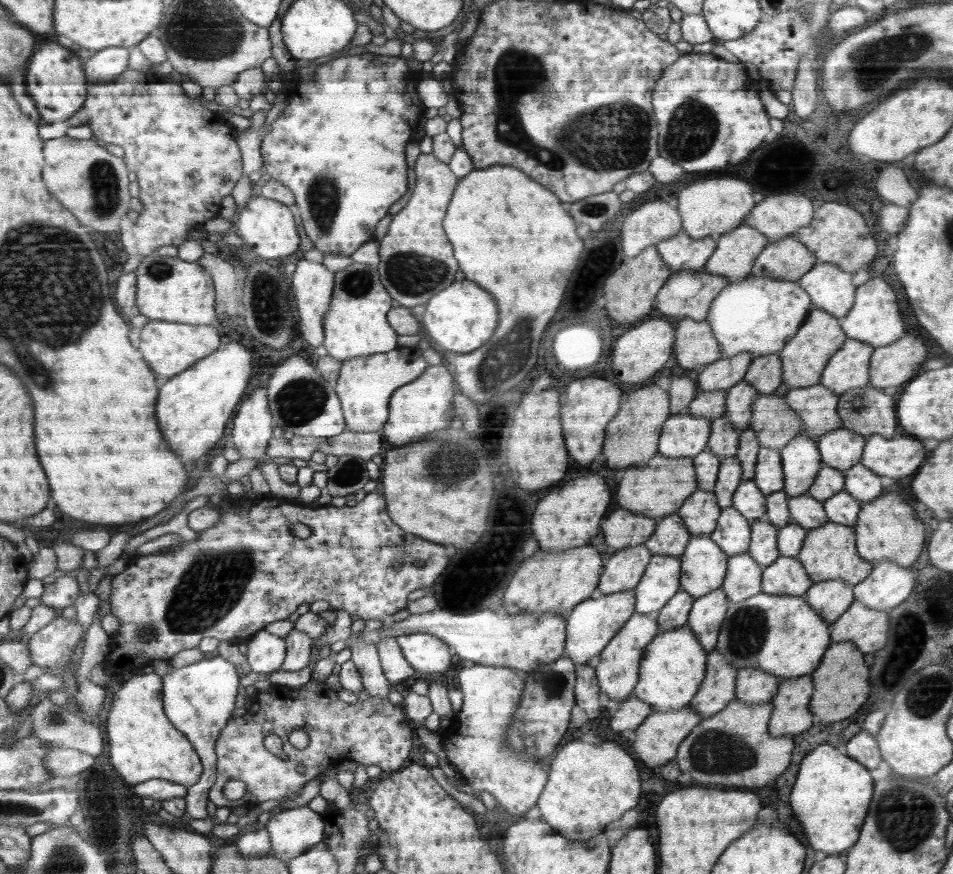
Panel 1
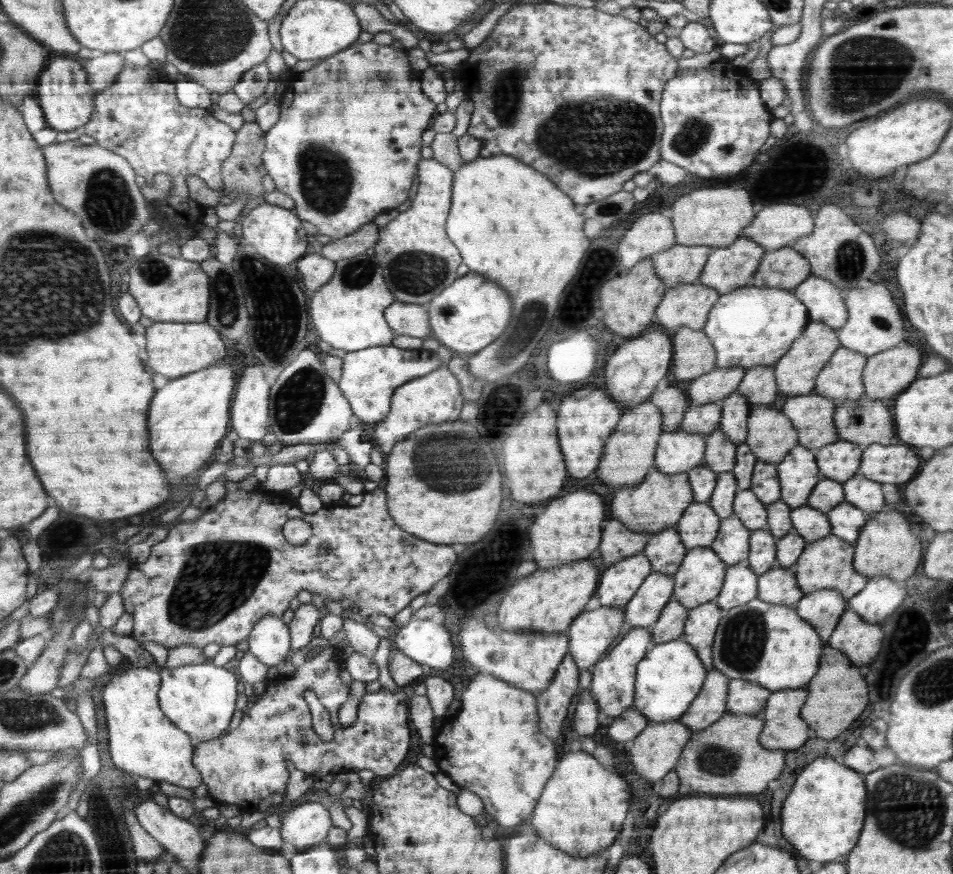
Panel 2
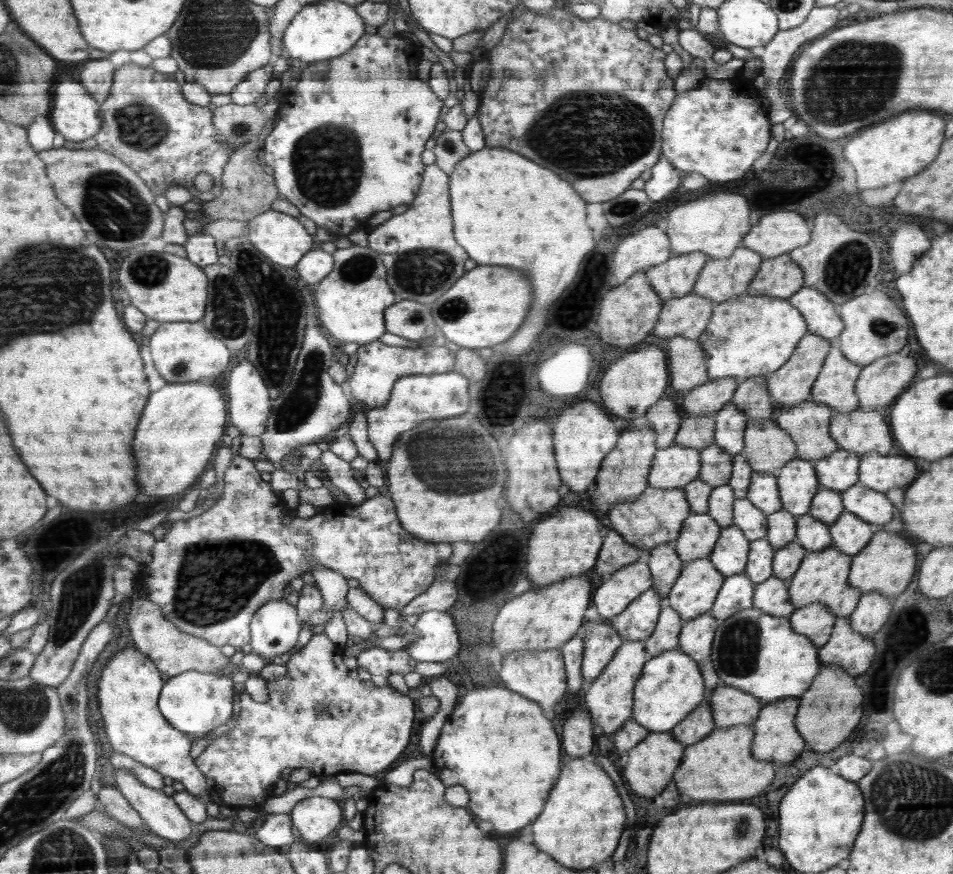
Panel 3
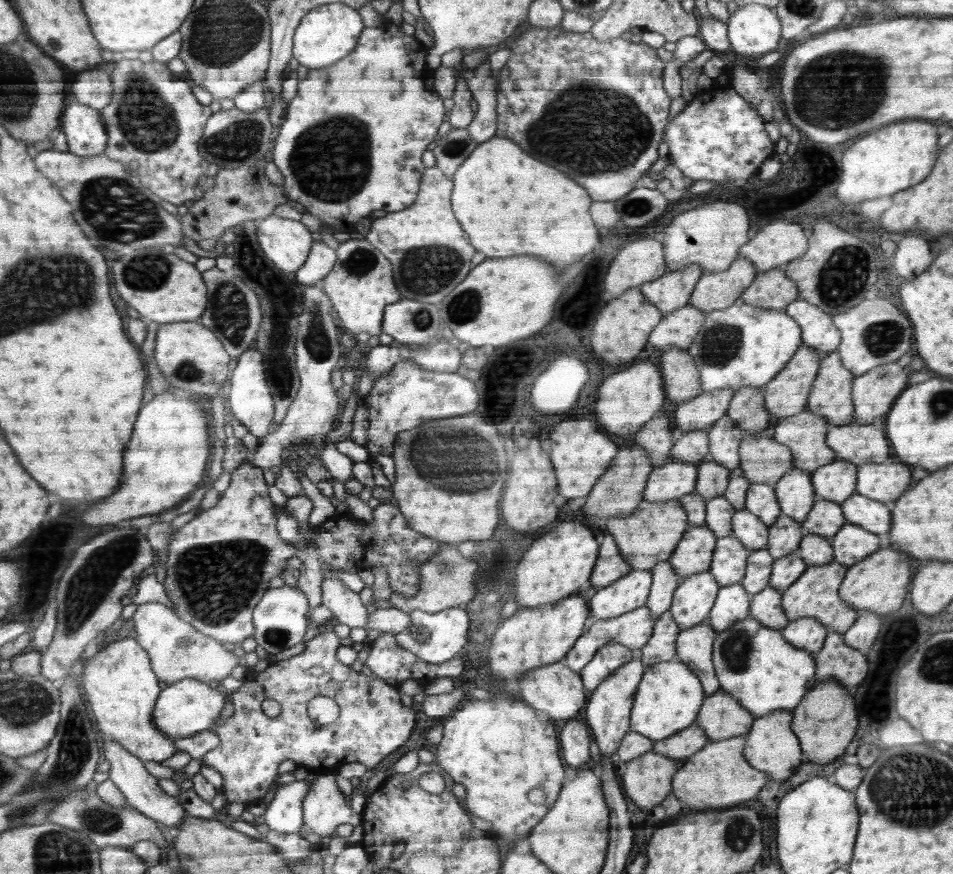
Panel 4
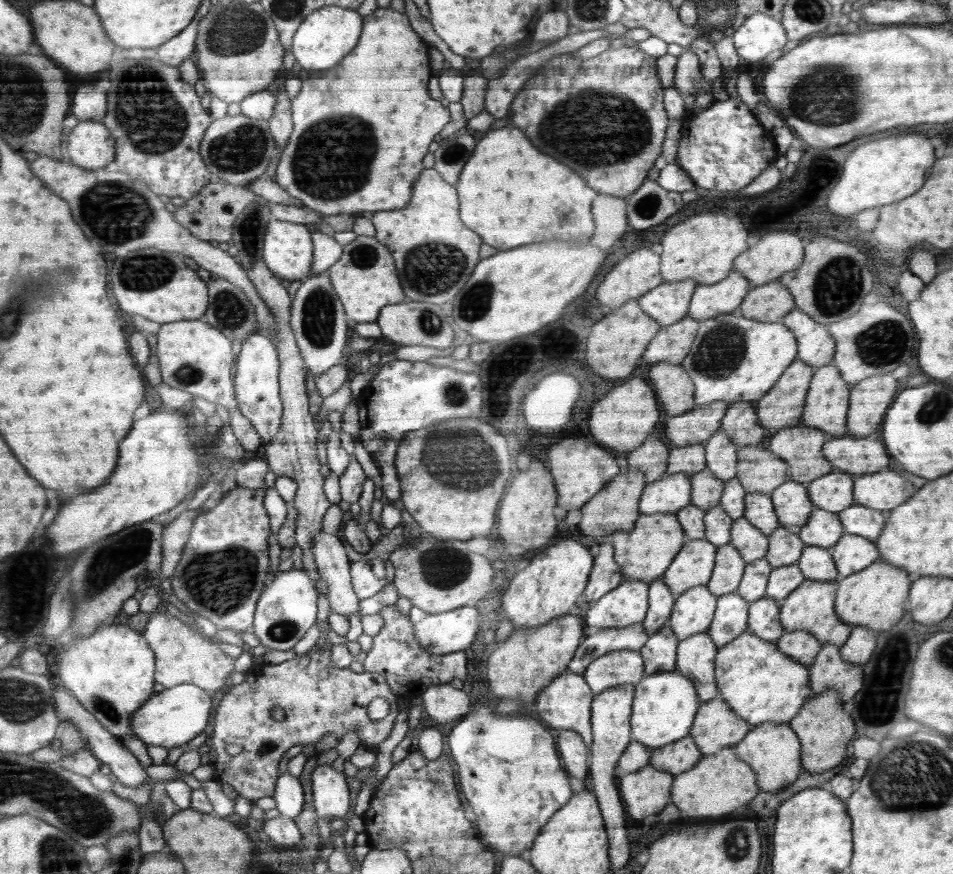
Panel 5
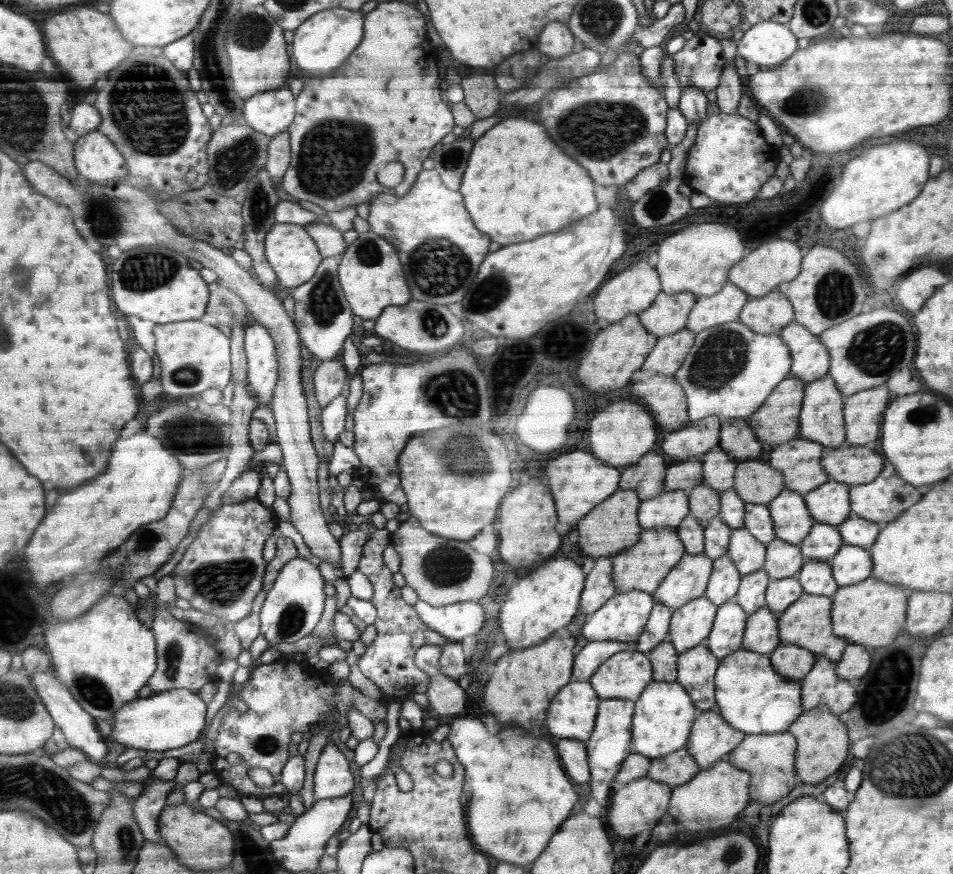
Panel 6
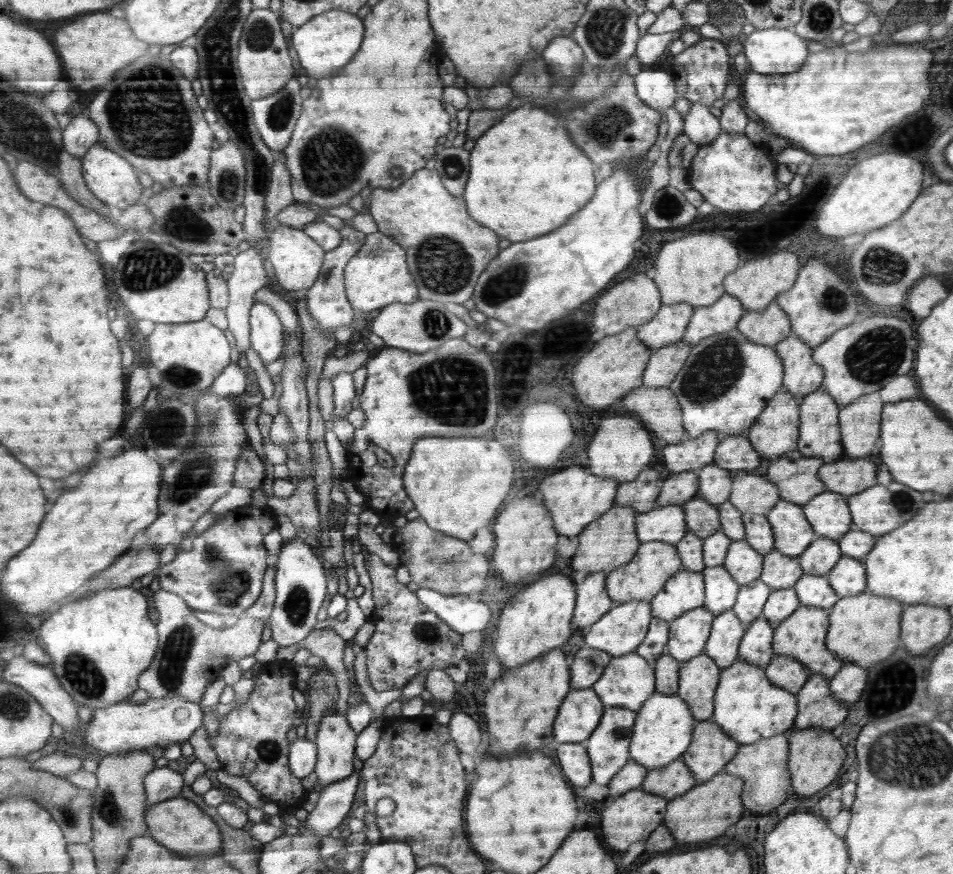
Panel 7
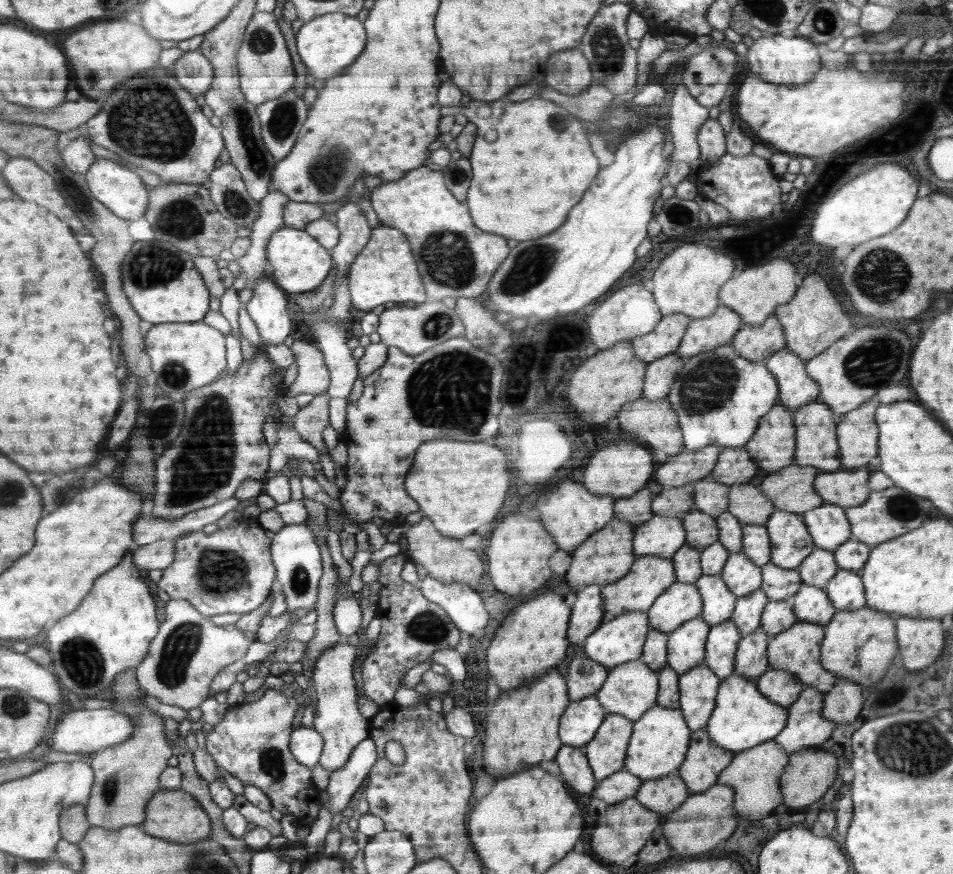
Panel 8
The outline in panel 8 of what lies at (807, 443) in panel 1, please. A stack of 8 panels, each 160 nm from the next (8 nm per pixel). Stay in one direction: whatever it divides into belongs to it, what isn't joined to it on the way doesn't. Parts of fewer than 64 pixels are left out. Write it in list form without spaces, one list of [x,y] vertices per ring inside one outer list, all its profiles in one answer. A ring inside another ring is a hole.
[[[775,511],[765,527],[772,547],[771,562],[780,568],[796,569],[816,547],[802,514]]]

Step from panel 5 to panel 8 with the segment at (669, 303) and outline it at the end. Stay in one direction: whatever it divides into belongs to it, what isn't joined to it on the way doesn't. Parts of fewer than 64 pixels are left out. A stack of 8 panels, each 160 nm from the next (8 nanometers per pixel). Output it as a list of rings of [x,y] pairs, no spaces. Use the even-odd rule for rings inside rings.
[[[682,313],[663,316],[654,331],[631,340],[636,355],[640,360],[650,364],[654,360],[677,352],[691,320]]]

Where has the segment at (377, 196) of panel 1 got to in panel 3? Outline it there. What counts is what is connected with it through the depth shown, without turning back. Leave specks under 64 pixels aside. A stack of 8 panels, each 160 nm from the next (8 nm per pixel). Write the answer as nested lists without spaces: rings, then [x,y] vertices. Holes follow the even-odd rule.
[[[367,34],[345,52],[327,61],[309,63],[293,91],[280,101],[274,128],[267,136],[267,166],[274,170],[281,198],[298,208],[300,215],[313,220],[328,233],[348,237],[380,210],[396,212],[396,206],[408,206],[419,195],[424,168],[420,156],[426,140],[437,130],[442,99],[430,86],[416,78],[416,66],[422,60],[420,44],[408,44],[403,35],[385,38]]]

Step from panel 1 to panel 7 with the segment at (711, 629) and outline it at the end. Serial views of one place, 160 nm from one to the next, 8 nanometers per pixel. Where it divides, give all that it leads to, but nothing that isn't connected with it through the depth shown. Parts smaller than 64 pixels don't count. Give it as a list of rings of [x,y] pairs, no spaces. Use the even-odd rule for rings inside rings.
[[[706,655],[681,664],[677,694],[687,701],[697,723],[711,719],[712,708],[715,708],[714,692],[719,688],[721,677],[722,669]]]

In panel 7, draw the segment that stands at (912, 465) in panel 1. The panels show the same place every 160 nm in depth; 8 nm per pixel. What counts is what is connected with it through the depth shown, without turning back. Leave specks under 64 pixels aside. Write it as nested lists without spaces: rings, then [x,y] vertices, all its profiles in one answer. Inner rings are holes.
[[[890,482],[887,485],[875,484],[851,496],[847,501],[850,504],[851,516],[854,520],[853,528],[869,532],[878,538],[902,527],[904,523],[918,515],[928,502],[934,502],[934,494],[932,492],[916,492],[904,484]]]

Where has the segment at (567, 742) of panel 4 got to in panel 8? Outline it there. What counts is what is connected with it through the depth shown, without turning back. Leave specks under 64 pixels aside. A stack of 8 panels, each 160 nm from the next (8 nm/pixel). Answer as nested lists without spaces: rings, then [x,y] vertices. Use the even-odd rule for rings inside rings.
[[[564,745],[556,755],[556,764],[568,784],[580,792],[582,796],[589,797],[596,786],[596,779],[587,759],[586,747]]]

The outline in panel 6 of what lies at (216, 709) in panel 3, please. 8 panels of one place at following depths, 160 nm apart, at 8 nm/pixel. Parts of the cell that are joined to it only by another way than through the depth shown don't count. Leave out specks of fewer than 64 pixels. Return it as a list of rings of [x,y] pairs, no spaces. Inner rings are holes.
[[[188,689],[156,693],[126,703],[115,714],[112,725],[112,740],[127,748],[164,751],[171,753],[190,744],[200,736],[206,718],[206,701]]]

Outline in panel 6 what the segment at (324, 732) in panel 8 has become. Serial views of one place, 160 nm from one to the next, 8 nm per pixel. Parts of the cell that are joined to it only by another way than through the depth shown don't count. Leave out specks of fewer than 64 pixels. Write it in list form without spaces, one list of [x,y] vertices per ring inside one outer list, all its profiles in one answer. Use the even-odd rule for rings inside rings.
[[[328,743],[317,760],[313,776],[314,798],[338,799],[356,792],[356,772],[352,772],[352,760],[340,744]]]

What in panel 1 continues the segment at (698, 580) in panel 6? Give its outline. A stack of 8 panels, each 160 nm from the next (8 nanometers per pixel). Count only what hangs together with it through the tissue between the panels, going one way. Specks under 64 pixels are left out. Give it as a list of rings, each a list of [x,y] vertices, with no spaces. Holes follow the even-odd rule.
[[[697,490],[677,512],[684,521],[691,536],[709,536],[718,526],[722,509],[713,492]]]

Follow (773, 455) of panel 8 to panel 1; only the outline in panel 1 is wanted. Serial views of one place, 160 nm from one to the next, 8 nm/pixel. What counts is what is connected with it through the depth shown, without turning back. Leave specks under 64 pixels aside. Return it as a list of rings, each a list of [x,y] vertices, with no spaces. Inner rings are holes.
[[[813,309],[803,326],[779,352],[783,368],[783,383],[788,384],[791,389],[819,384],[827,364],[846,340],[848,340],[847,333],[843,331],[839,318],[820,309]]]

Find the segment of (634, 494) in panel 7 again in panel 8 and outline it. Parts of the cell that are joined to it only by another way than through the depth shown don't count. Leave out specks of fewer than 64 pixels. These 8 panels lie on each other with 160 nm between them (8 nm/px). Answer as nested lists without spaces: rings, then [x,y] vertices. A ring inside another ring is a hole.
[[[641,488],[630,498],[615,499],[615,518],[627,520],[634,528],[653,517],[651,502],[654,494],[648,488]]]

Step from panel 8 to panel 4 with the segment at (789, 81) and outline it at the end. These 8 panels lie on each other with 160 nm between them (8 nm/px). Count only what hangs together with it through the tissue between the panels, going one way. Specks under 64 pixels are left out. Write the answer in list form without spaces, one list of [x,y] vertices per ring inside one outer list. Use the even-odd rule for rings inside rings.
[[[762,4],[739,6],[726,24],[731,47],[742,56],[758,59],[774,51],[780,42],[781,22],[771,7]]]

